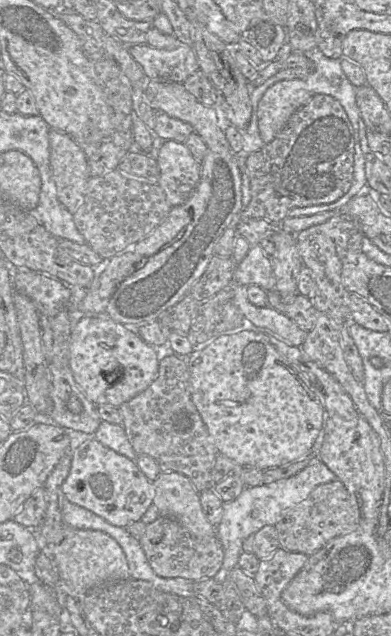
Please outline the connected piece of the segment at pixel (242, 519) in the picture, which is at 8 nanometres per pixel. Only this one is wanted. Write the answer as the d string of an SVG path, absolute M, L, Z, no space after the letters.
M316 459L290 478L256 487L246 487L235 500L224 503L222 520L215 527L216 536L223 548L224 560L213 579L220 584L228 579L228 573L238 566L239 557L244 552L242 549L244 540L265 526L275 526L286 511L305 500L317 486L336 480L337 476L320 459Z

